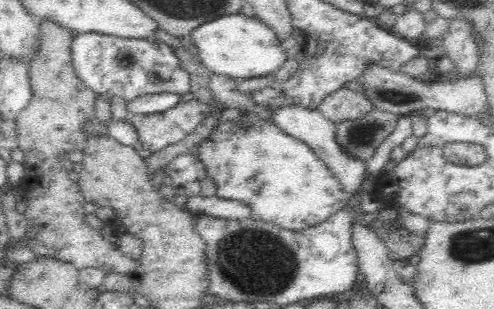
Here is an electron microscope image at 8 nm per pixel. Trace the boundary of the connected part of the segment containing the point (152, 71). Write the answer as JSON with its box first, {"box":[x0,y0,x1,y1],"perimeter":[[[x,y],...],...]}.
{"box":[71,33,192,101],"perimeter":[[[78,33],[71,46],[74,68],[77,76],[93,92],[105,94],[107,98],[123,97],[126,101],[141,96],[168,92],[172,95],[182,95],[190,92],[192,75],[182,66],[182,60],[175,53],[175,48],[162,41],[133,40],[120,36],[101,33]]]}

